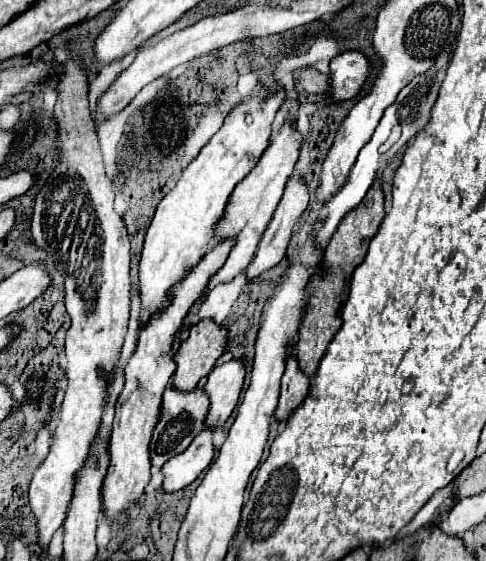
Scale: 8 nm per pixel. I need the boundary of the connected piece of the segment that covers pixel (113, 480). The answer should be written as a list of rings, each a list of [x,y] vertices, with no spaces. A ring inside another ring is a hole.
[[[224,241],[216,245],[214,249],[210,249],[208,255],[204,255],[204,259],[172,289],[170,307],[164,313],[156,313],[152,321],[148,321],[148,325],[140,331],[136,351],[126,367],[124,391],[120,393],[116,403],[116,417],[114,417],[112,437],[110,437],[110,467],[102,485],[102,509],[104,509],[104,517],[110,521],[112,527],[126,525],[128,521],[126,515],[130,507],[142,497],[152,477],[150,459],[148,459],[148,443],[150,443],[152,427],[156,425],[156,419],[158,419],[162,393],[172,377],[172,371],[176,369],[172,363],[172,355],[176,351],[174,335],[180,331],[192,303],[204,293],[210,275],[214,275],[216,269],[222,267],[230,249],[232,249],[232,241]],[[120,515],[124,515],[124,519],[120,519]]]

